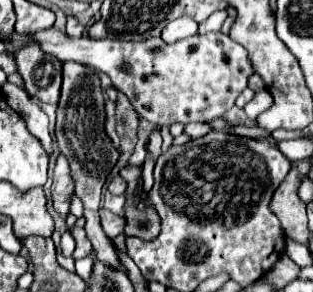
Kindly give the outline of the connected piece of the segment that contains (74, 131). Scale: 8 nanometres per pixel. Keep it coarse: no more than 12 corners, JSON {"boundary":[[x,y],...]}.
{"boundary":[[63,63],[57,145],[97,261],[127,273],[99,223],[117,163],[95,69]]}

